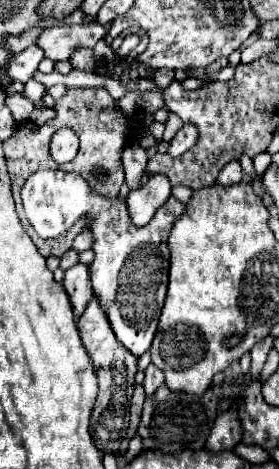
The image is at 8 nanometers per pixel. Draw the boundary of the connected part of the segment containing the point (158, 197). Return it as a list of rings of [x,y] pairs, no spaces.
[[[153,174],[143,186],[139,186],[137,190],[131,190],[127,196],[131,222],[135,226],[145,226],[169,196],[171,196],[171,184],[167,176]]]

